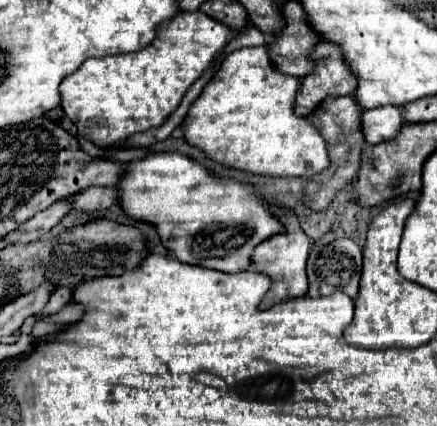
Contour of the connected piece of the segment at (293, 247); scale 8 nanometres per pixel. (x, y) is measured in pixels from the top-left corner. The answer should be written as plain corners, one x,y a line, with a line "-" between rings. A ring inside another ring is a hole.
275,208
275,214
283,222
287,232
277,234
277,236
269,238
267,242
261,242
255,248
255,254
253,254
253,262
255,262
257,270
273,278
273,286
267,294
269,296
269,306
281,304
281,302
287,302
287,300
293,300
293,298
301,298
301,296
307,294
307,286
309,286
305,266
307,266
307,256
309,256
309,250
311,250
311,238
303,232
295,214
281,212
281,208

